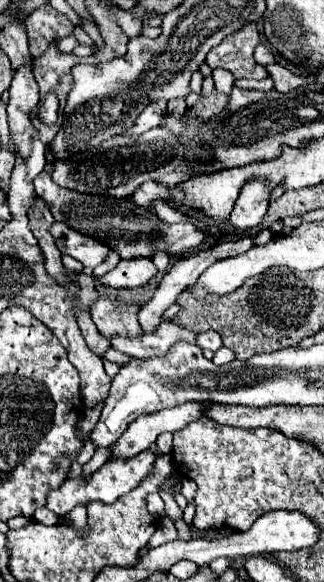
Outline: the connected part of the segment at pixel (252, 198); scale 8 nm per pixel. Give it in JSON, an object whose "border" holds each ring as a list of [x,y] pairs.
{"border":[[[258,179],[246,181],[230,213],[230,223],[236,225],[238,229],[248,229],[258,225],[268,211],[268,201],[270,201],[270,189],[266,189],[264,181]]]}

